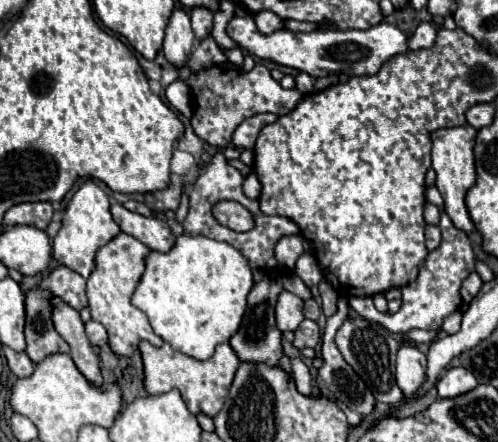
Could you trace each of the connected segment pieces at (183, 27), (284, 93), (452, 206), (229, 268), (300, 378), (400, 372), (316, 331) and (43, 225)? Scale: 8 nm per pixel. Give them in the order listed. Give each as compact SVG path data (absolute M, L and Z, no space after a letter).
M174 8L164 36L164 56L176 68L184 68L190 52L194 48L194 32L190 26L190 16L182 8Z
M232 62L206 66L198 72L190 72L184 78L184 84L190 86L190 90L196 96L196 112L190 118L194 132L208 142L210 146L224 148L230 144L234 128L244 120L260 112L274 112L278 116L288 114L300 100L302 94L298 90L284 90L272 76L270 70L262 64L256 64L250 72L244 72L242 66L236 66Z
M470 124L456 126L456 128L440 128L440 130L434 130L430 134L430 140L432 140L432 168L436 172L436 188L444 198L446 214L450 216L452 224L456 228L464 230L464 232L474 230L474 224L472 224L470 214L468 214L466 204L464 204L464 196L476 180L474 152L472 152L474 138L476 138L476 130Z
M112 204L110 212L122 232L156 250L146 258L146 272L132 296L132 304L148 316L154 332L172 348L196 360L208 360L214 348L228 342L240 328L246 296L254 284L248 260L228 242L186 234L176 240L164 220L130 212L122 204Z
M292 358L290 364L292 364L292 372L294 372L294 380L296 380L296 388L308 396L308 394L312 392L312 378L310 378L310 370L308 370L308 366L304 364L302 358Z
M402 342L396 360L396 382L404 396L414 398L414 392L424 382L424 368L426 356L410 342Z
M304 320L294 334L296 334L294 338L296 348L314 348L320 342L320 328L312 320Z
M24 202L24 204L16 204L12 206L6 214L4 214L4 224L6 226L36 226L40 230L46 230L50 220L52 220L54 208L50 202Z

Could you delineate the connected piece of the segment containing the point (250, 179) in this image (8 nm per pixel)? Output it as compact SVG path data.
M251 169L249 175L244 179L242 189L244 194L251 199L257 199L259 197L261 184L256 174L254 174L253 169Z

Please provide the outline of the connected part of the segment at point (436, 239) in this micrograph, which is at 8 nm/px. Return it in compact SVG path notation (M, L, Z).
M426 226L426 248L434 250L440 244L440 228L438 226Z

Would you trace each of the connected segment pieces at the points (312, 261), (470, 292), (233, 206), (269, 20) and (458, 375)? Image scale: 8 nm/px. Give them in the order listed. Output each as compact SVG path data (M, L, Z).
M306 252L297 260L294 273L306 282L306 286L316 286L324 278L314 256Z
M472 272L464 282L462 282L462 288L460 288L460 294L462 294L462 300L468 304L476 294L478 290L482 288L482 280L476 272Z
M218 202L214 206L214 218L236 232L246 232L252 228L252 214L236 202Z
M268 10L254 14L254 22L258 26L258 32L264 34L264 36L268 36L268 34L272 34L272 32L276 32L276 30L280 30L284 26L284 22L276 14L272 14Z
M448 368L442 378L438 380L436 388L438 388L438 394L442 398L452 398L452 396L458 396L458 394L464 394L472 388L476 388L478 380L474 378L474 374L466 368Z

